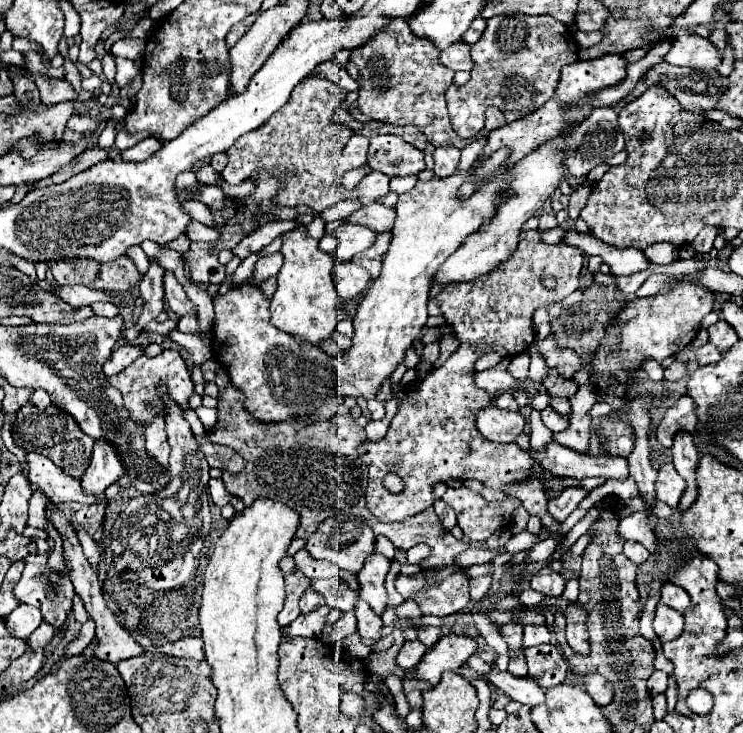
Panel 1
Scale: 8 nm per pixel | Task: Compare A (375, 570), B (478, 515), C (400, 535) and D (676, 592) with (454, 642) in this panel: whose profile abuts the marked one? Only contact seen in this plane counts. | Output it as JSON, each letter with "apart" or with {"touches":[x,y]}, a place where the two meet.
{"A":"apart","B":"apart","C":"apart","D":"apart"}

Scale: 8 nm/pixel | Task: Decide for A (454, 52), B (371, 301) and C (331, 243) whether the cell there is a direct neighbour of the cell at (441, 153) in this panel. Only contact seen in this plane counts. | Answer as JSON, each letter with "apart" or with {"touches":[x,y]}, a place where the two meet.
{"A":"apart","B":{"touches":[446,176]},"C":"apart"}

